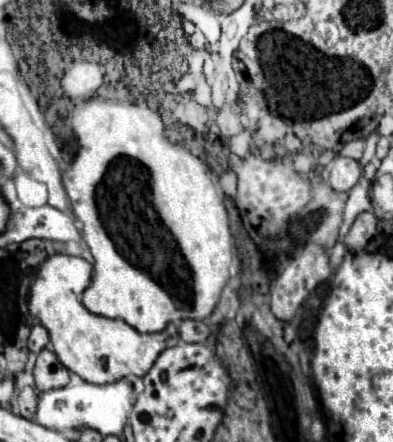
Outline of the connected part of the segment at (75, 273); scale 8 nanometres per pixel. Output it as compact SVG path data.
M53 254L45 258L39 266L33 284L29 288L29 312L39 320L39 324L49 332L53 352L61 364L93 384L115 382L123 376L135 374L145 376L153 366L157 356L167 348L175 346L179 340L177 326L171 322L163 332L141 334L123 320L111 320L97 316L83 306L83 292L91 284L93 266L79 256Z

